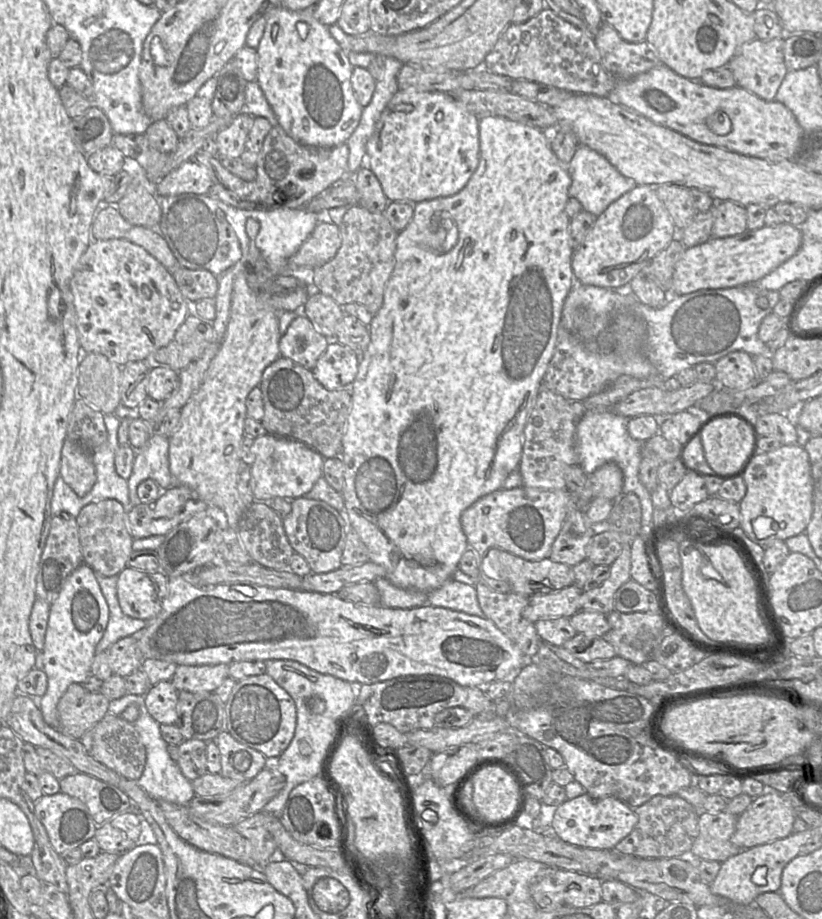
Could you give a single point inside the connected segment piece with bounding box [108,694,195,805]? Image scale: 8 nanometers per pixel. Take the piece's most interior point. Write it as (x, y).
(162, 779)

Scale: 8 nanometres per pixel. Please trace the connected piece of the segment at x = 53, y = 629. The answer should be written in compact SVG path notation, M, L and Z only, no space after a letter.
M83 563L75 571L73 571L71 573L71 575L66 580L63 588L61 589L58 597L50 605L50 615L49 615L48 625L47 625L47 629L46 629L46 634L45 634L45 643L44 643L44 647L41 651L43 654L43 663L44 663L43 671L45 672L45 674L47 676L47 690L41 698L34 698L34 699L37 699L37 701L38 701L38 707L41 711L41 714L43 716L45 723L47 725L49 725L50 727L58 729L59 718L58 718L57 704L58 704L59 700L61 699L61 697L63 696L63 694L66 692L69 685L73 684L73 683L82 684L85 681L85 679L89 675L91 675L92 661L93 661L94 656L96 655L95 649L96 649L97 644L101 640L104 632L105 632L105 629L106 629L107 624L108 624L108 620L109 620L108 605L107 605L107 602L102 594L99 583L97 582L96 573L90 566Z

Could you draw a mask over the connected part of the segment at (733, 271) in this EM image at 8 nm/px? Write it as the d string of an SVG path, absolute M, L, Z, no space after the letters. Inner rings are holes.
M784 222L776 226L765 225L755 230L747 229L745 232L734 236L711 237L702 244L685 249L682 257L675 265L671 295L685 295L702 289L724 289L757 282L795 255L801 243L802 232L800 227Z

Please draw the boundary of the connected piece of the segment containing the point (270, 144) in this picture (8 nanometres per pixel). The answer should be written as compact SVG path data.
M274 124L264 139L253 181L245 181L232 174L221 164L218 156L200 150L194 159L209 171L212 197L241 209L273 210L305 208L313 197L349 174L348 157L347 143L329 148L303 145L291 138L280 125Z

